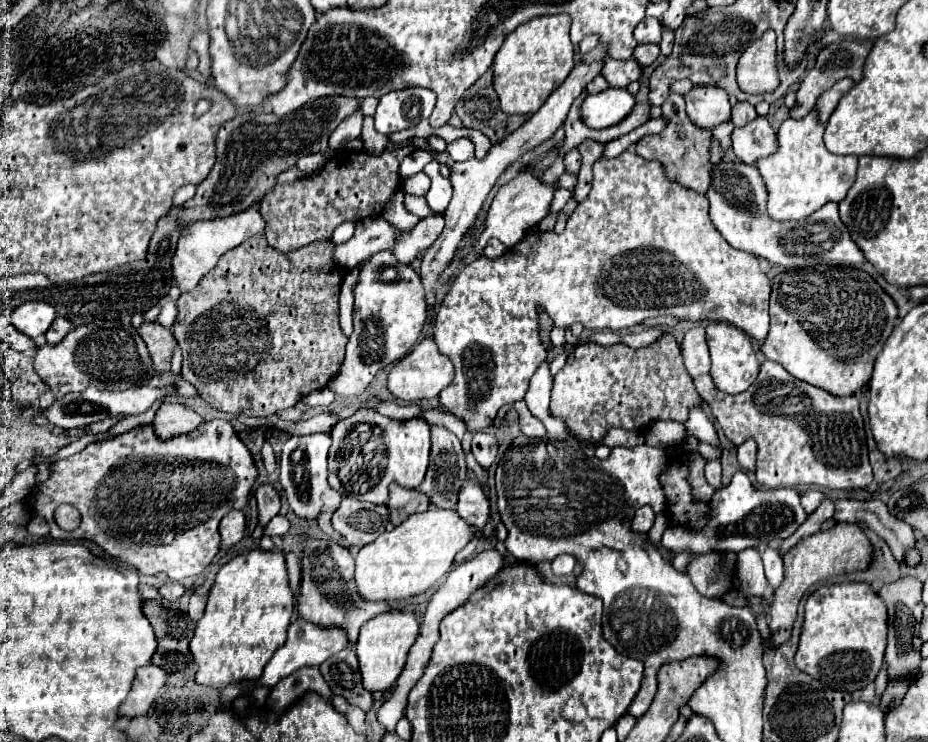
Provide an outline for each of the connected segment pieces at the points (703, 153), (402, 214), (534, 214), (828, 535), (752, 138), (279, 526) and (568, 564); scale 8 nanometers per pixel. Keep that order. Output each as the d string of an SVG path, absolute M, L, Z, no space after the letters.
M669 94L667 102L661 106L663 114L661 118L667 122L667 126L653 136L643 136L635 146L637 146L637 154L641 154L647 160L659 160L663 162L667 176L673 182L679 182L685 188L691 188L699 194L705 194L709 188L709 172L711 172L711 164L709 164L709 150L711 150L711 142L713 142L713 132L707 128L699 128L695 126L685 112L685 102L681 94Z
M399 189L397 194L393 194L389 202L386 204L382 217L389 223L393 224L398 230L407 231L407 228L415 226L417 216L409 214L404 206L403 190Z
M522 165L515 180L511 180L505 186L501 186L497 196L493 198L491 208L489 208L487 218L485 218L485 228L483 228L481 236L479 236L479 240L475 240L475 244L473 244L473 252L479 254L485 248L489 238L499 238L507 248L515 246L525 236L525 232L529 228L537 226L547 216L551 198L553 198L553 188L541 184L538 178L534 178L531 170Z
M847 522L835 524L831 530L817 532L813 536L809 536L807 540L801 540L797 546L793 546L783 556L785 576L783 576L781 586L775 588L775 592L773 592L773 600L771 600L771 606L767 612L771 638L769 638L769 648L763 648L763 650L765 652L775 650L779 644L787 642L787 638L791 636L793 620L797 616L799 600L809 590L809 586L829 580L833 576L865 570L869 566L869 562L871 562L871 542L857 524L847 524Z
M757 116L749 122L749 126L735 126L731 140L735 156L739 156L739 160L745 164L757 164L759 158L777 150L775 132L765 116Z
M277 514L277 516L271 518L271 522L267 524L265 534L269 534L269 536L283 536L287 530L289 530L289 522L287 522L281 514Z
M561 554L561 556L557 556L557 558L553 560L551 568L553 568L553 574L555 574L555 576L569 576L569 574L573 572L575 564L577 564L575 556L571 556L571 554Z

